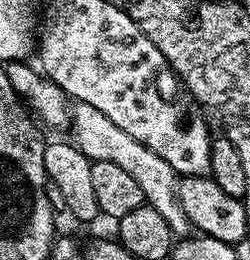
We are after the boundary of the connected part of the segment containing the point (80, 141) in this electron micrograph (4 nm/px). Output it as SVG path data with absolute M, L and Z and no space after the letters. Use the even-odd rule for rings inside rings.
M77 104L75 106L70 117L71 129L74 144L91 161L118 163L118 167L122 167L137 181L138 187L142 187L145 202L152 205L154 211L158 211L158 215L162 215L162 219L166 219L166 223L170 223L173 234L184 235L189 232L188 217L182 211L180 200L176 194L178 174L170 167L170 163L166 163L166 159L162 159L162 155L154 155L154 151L150 151L150 147L138 143L138 139L133 139L131 135L126 135L126 131L122 131L122 127L110 123L110 119L106 119L106 115L102 115L102 111L89 105Z

